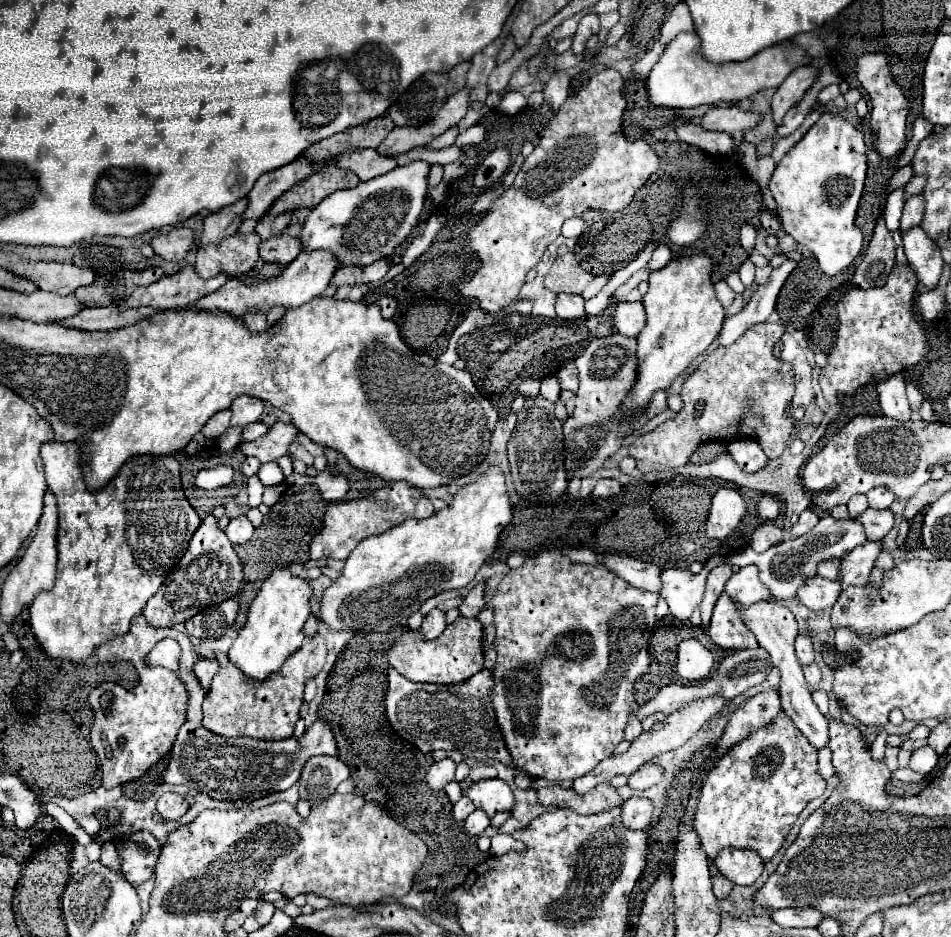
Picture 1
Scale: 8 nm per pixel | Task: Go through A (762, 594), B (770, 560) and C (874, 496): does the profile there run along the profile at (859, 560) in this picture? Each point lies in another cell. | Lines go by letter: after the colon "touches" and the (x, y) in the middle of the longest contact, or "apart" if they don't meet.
A: apart
B: touches (853, 548)
C: apart

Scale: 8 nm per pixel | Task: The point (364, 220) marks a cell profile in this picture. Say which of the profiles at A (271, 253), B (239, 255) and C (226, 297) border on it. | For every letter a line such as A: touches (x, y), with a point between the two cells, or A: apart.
A: touches (300, 243)
B: apart
C: touches (326, 250)

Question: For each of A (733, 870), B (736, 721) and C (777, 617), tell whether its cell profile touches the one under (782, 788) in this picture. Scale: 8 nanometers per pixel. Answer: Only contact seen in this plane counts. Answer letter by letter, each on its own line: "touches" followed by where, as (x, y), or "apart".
A: touches (741, 849)
B: touches (749, 735)
C: touches (799, 730)

